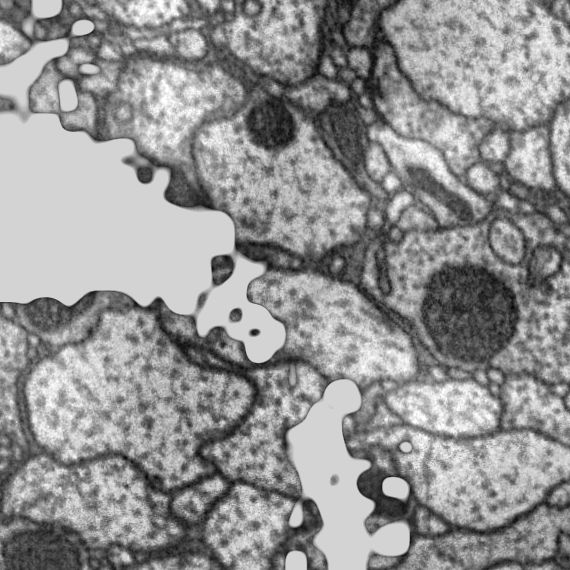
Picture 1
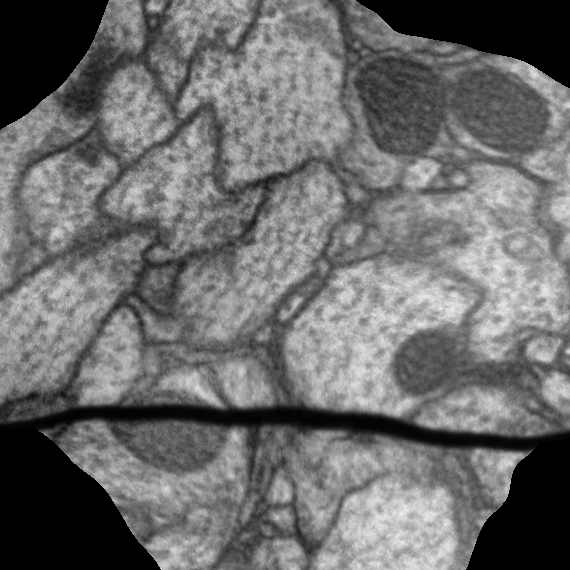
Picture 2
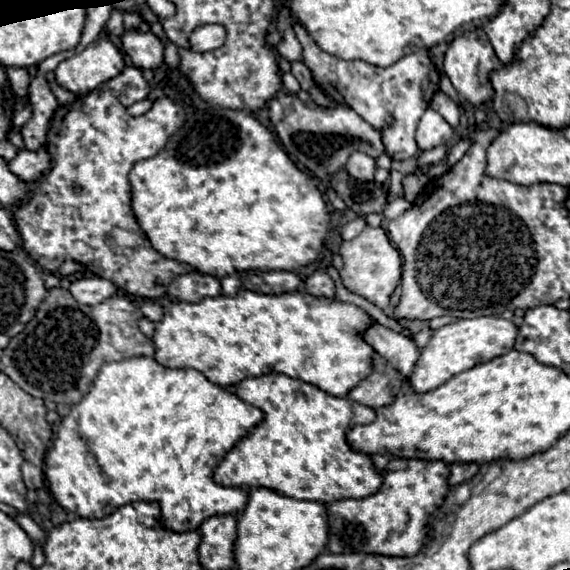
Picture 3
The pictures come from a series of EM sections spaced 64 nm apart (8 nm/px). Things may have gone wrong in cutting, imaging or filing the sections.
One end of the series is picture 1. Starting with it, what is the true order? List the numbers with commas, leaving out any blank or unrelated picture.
1, 2, 3

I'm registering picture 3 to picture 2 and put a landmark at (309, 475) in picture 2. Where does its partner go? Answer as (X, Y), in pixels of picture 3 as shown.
(402, 114)

